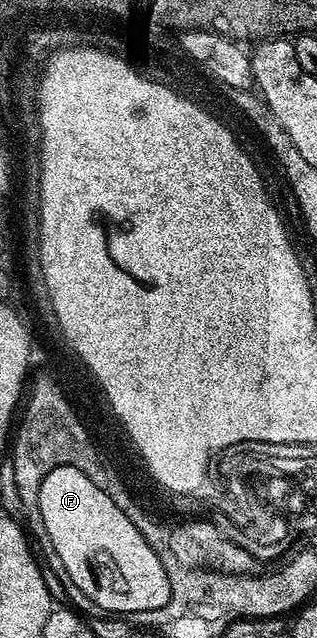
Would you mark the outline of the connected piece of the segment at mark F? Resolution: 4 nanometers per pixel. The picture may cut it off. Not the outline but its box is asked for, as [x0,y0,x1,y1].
[39,466,171,614]

